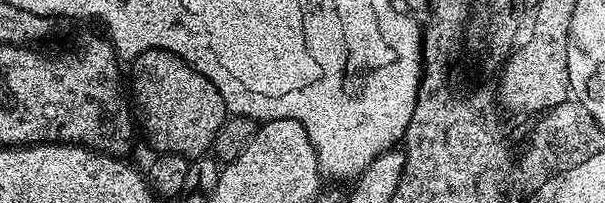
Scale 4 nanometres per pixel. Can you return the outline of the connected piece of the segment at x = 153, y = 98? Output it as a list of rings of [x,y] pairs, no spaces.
[[[164,49],[145,51],[134,57],[130,65],[129,97],[133,102],[133,113],[142,136],[143,133],[147,136],[148,143],[155,148],[154,152],[176,153],[188,159],[204,156],[212,148],[213,131],[219,130],[229,117],[225,99],[221,99],[221,91],[217,91],[217,87],[213,87],[213,83],[205,79],[201,71]]]

